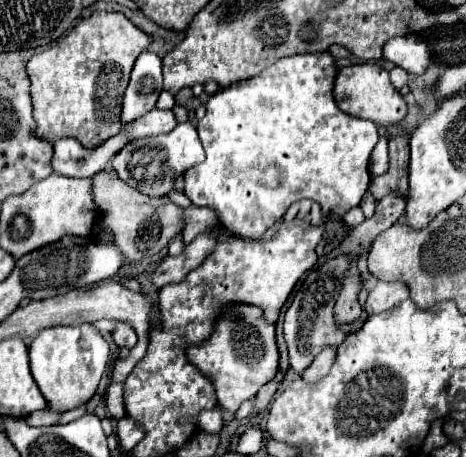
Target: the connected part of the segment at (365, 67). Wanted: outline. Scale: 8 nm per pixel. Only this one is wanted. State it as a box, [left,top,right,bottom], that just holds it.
[333,62,407,126]

